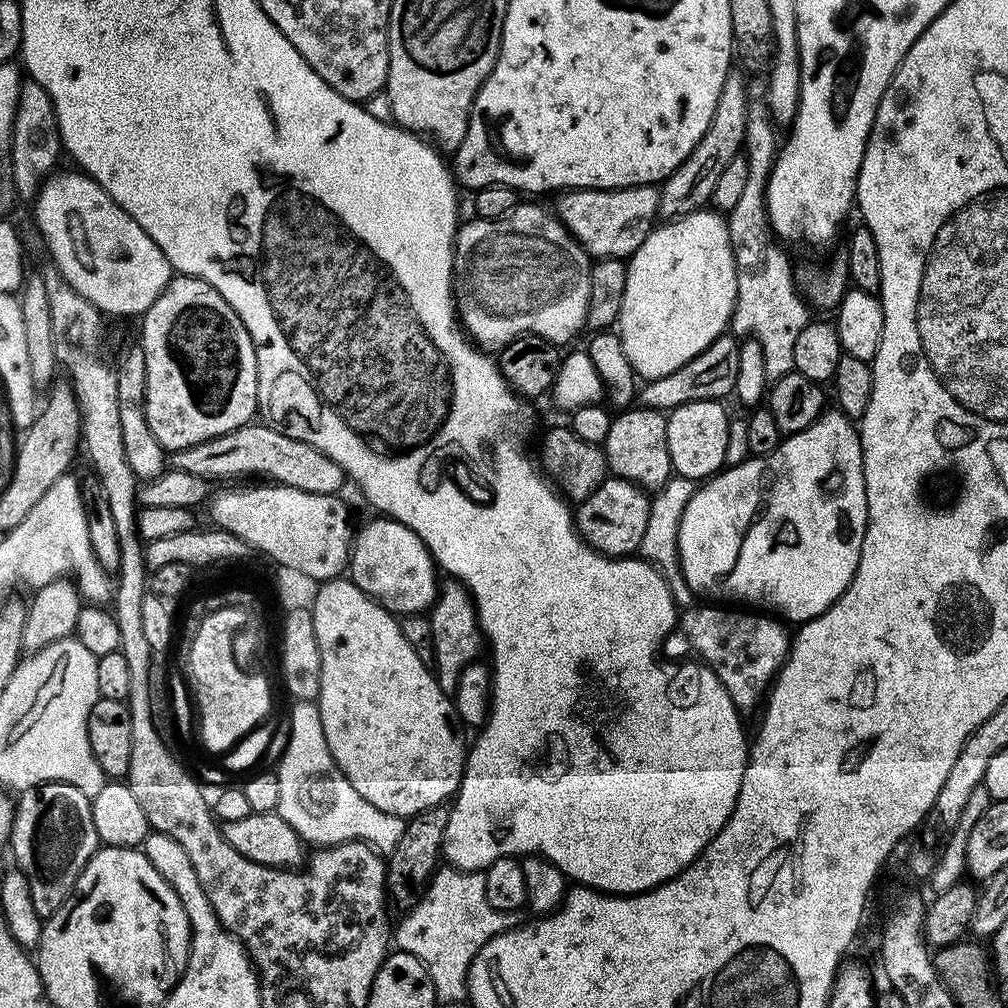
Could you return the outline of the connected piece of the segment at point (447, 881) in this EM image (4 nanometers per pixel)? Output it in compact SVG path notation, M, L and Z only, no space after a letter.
M451 866L437 867L424 894L413 908L403 913L404 921L394 928L399 951L414 954L428 968L437 1001L460 1004L468 1000L468 971L482 946L509 928L519 928L520 912L499 912L486 898L484 872L464 872Z

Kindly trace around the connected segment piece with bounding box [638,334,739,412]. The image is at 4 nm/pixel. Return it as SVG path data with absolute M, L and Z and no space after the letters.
M728 334L720 336L715 342L698 354L686 366L674 370L673 374L660 379L647 381L638 392L639 403L643 407L656 408L669 412L690 401L722 400L732 392L734 379L737 377L737 341Z

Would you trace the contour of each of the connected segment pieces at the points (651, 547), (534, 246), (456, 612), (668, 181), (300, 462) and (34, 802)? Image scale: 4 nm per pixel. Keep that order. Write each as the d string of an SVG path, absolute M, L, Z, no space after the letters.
M673 475L672 479L664 483L663 488L655 489L654 495L651 497L650 518L646 522L646 530L642 533L642 542L638 549L643 560L647 564L652 564L654 570L658 570L658 574L662 574L662 582L666 582L666 590L670 590L670 598L680 610L693 607L694 593L690 590L690 586L680 569L678 526L682 522L686 502L690 502L697 487L697 481L685 476Z
M520 202L497 220L472 218L469 224L461 223L457 227L452 250L452 286L459 323L484 350L505 348L517 336L525 334L541 336L557 346L565 346L580 331L585 331L592 266L588 253L568 233L568 227L551 207Z
M445 579L439 585L436 603L430 609L434 626L434 675L442 691L452 693L458 682L458 674L467 664L473 663L482 648L482 633L476 619L476 605L472 603L472 593L458 580Z
M729 74L726 82L722 82L722 94L718 94L718 106L714 106L714 118L710 118L706 134L702 134L698 146L690 150L682 166L678 166L678 170L674 170L674 174L667 176L659 185L659 215L665 221L701 211L711 201L714 186L718 186L718 178L722 178L722 170L726 170L726 162L741 155L750 101L748 101L748 88L744 85L745 77L740 76Z
M267 422L244 424L238 430L230 430L230 434L222 434L218 438L210 438L206 442L198 442L198 446L190 446L181 452L173 452L170 456L172 468L182 470L186 474L198 474L205 478L212 476L265 476L265 481L277 485L306 490L306 494L337 495L340 487L346 484L344 471L322 450L313 444L298 442L298 438L290 438Z
M41 783L19 793L15 801L16 817L12 823L10 849L15 867L26 874L26 882L30 882L30 895L34 901L34 910L38 910L41 920L49 920L66 902L73 886L78 882L84 867L98 847L94 818L92 817L92 801L81 790L70 784Z

